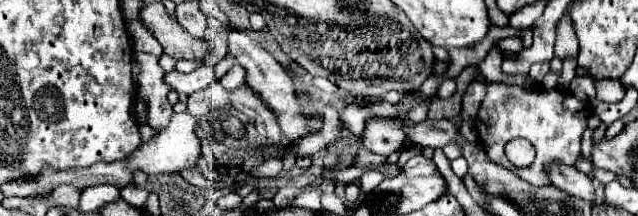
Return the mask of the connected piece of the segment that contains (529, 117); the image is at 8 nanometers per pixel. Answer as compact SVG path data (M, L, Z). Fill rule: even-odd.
M501 81L501 83L487 83L487 95L473 123L477 129L477 137L485 147L487 159L491 163L511 169L517 177L525 179L535 187L549 187L551 183L545 175L545 167L549 167L549 163L565 163L569 167L577 165L577 159L581 157L581 135L587 129L589 115L591 105L577 99L573 93L567 93L567 89L555 89L555 87L547 89L545 85L537 83L533 91L527 91L519 85L509 85ZM515 137L529 139L537 149L535 161L525 169L513 167L503 151L505 145Z

